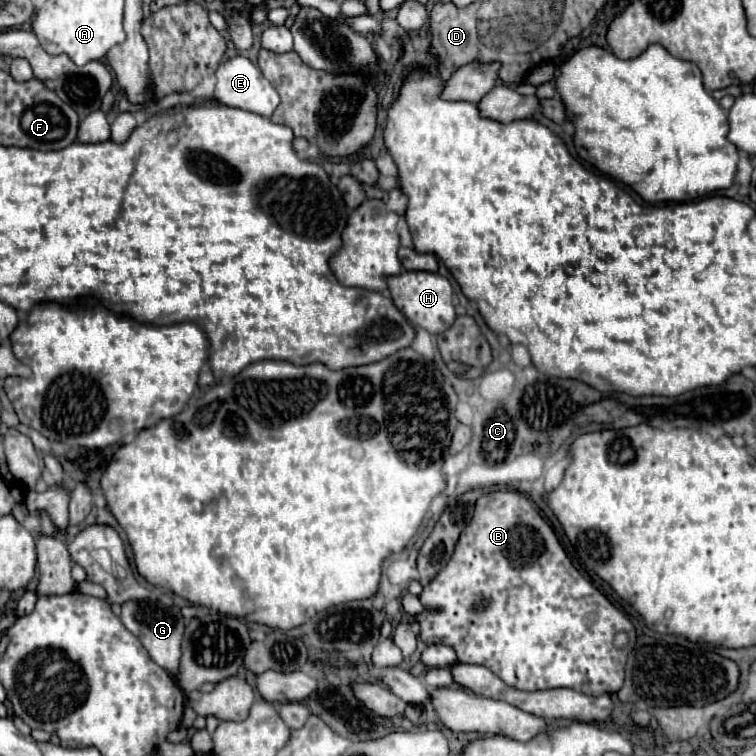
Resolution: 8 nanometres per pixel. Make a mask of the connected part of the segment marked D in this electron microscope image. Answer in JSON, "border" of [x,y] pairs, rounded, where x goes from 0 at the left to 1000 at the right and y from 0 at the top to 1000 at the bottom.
{"border":[[[634,3],[620,5],[618,11],[604,11],[604,8],[575,8],[570,13],[570,48],[573,48],[573,66],[581,71],[583,85],[581,95],[591,106],[599,93],[610,90],[612,85],[620,85],[634,77],[634,48],[631,48],[631,11]]]}

